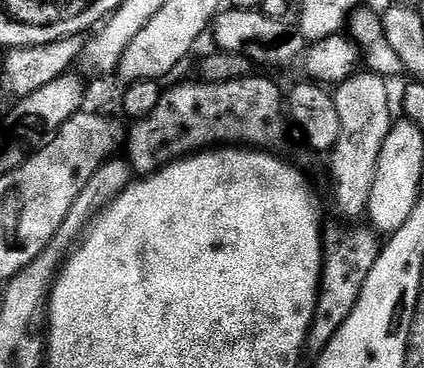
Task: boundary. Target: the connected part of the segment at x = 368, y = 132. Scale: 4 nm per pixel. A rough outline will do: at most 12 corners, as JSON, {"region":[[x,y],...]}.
{"region":[[356,72],[334,87],[335,206],[369,208],[393,125],[388,83]]}

